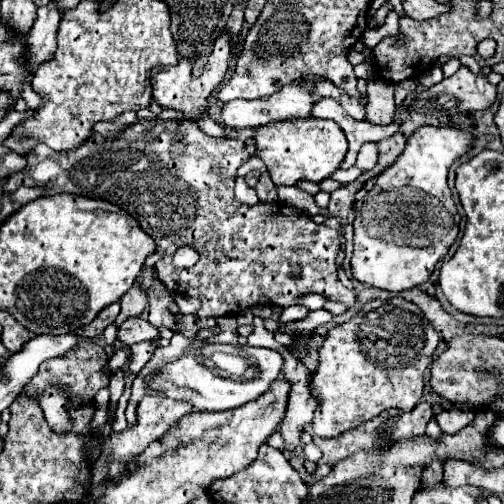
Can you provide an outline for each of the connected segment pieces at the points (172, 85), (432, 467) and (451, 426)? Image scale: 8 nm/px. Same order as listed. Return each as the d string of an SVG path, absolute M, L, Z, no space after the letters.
M224 32L224 34L216 40L210 56L208 56L208 62L206 62L206 66L204 66L204 70L202 70L202 74L200 74L198 78L192 76L192 66L194 66L194 62L196 62L196 60L192 60L192 58L182 58L176 66L154 68L154 70L150 72L150 80L152 80L152 88L154 88L152 98L154 98L162 108L176 108L176 110L184 112L184 118L194 120L198 114L206 112L206 98L208 98L210 92L216 90L218 84L222 82L222 78L224 78L224 74L226 74L226 68L228 68L228 56L230 56L230 34Z
M434 459L432 463L424 469L421 476L422 489L433 488L437 483L443 480L443 464L444 461Z
M456 404L452 410L444 410L442 414L438 414L436 422L440 424L444 434L456 434L470 424L474 414L476 408L470 408L470 404Z

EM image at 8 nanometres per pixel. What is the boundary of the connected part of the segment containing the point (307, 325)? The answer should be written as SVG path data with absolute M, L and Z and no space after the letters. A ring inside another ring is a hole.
M320 308L320 310L310 312L304 320L288 322L288 324L282 328L282 332L286 332L286 334L290 334L290 332L294 332L294 330L300 330L300 332L312 332L312 330L316 330L318 326L328 324L330 320L334 320L334 314L328 312L328 310L324 310L324 308Z

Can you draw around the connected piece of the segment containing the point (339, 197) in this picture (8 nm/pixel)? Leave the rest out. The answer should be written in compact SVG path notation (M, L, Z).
M338 188L330 194L328 212L332 216L338 216L346 226L346 224L352 224L352 220L354 220L352 204L354 204L354 188Z

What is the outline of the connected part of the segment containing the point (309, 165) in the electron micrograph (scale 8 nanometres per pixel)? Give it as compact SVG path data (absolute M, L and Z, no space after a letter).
M314 116L300 120L280 120L276 124L264 124L254 130L258 156L268 166L274 184L294 186L298 180L320 182L328 178L346 156L346 140L342 128L332 120L320 120Z

